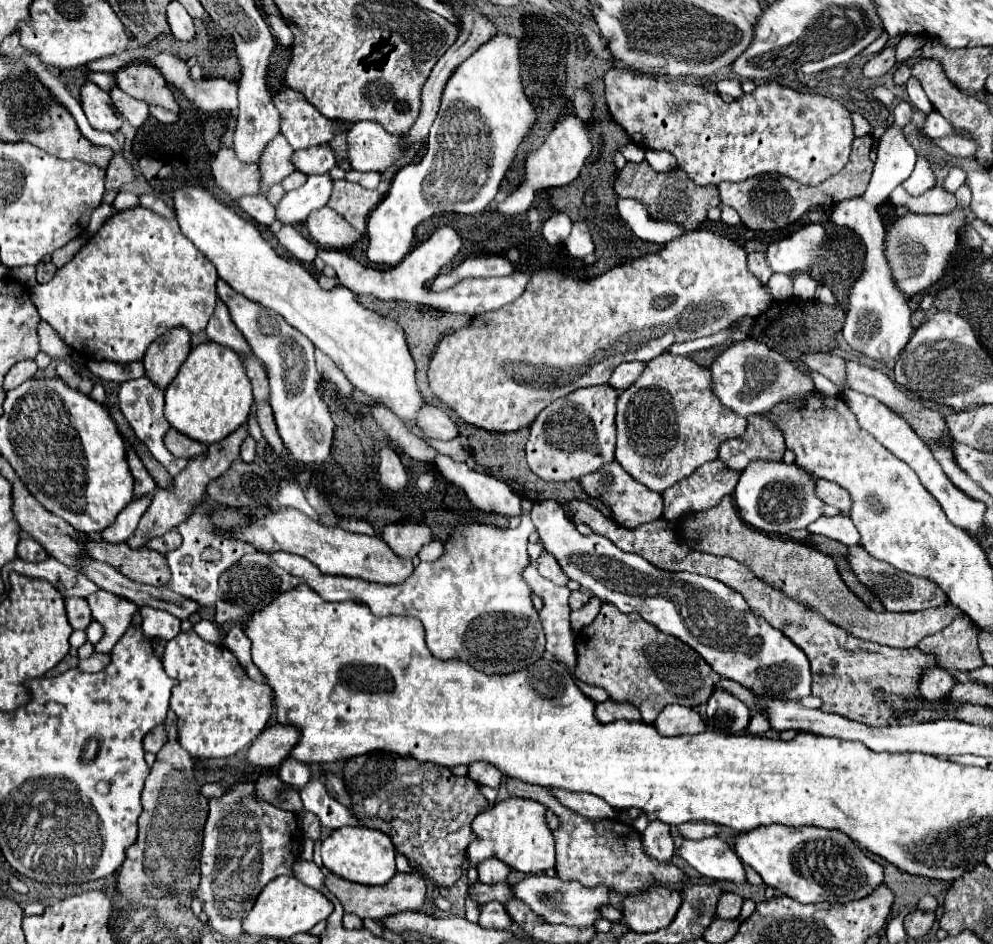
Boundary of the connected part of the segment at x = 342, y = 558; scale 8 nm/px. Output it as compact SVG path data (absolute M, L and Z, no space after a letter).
M281 509L269 515L253 515L253 523L243 529L233 529L227 535L249 541L259 551L287 551L301 555L315 563L325 575L343 575L343 577L359 577L371 583L381 585L399 585L413 575L413 563L409 557L395 555L387 543L379 537L355 535L347 533L339 527L327 527L319 521L309 519L305 513L297 509Z

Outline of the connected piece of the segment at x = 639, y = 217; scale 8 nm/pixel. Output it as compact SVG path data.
M617 197L617 211L619 217L631 227L631 231L643 239L643 241L653 241L653 243L661 243L665 245L667 241L683 235L683 229L679 229L673 223L665 223L665 221L653 221L649 219L645 207L639 201L633 199L621 199Z

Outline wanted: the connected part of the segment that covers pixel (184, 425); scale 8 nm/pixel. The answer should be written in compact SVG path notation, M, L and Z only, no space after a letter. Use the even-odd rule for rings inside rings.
M213 341L191 349L187 361L165 391L165 417L169 425L205 445L217 443L239 429L247 421L251 405L251 381L241 357Z

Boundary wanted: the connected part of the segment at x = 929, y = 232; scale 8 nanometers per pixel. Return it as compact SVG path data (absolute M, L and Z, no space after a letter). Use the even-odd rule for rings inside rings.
M955 209L953 215L917 215L917 213L909 213L905 217L895 219L893 225L887 227L887 257L891 261L891 271L895 273L897 285L903 289L903 293L907 295L915 295L925 291L927 287L931 287L945 271L947 261L955 255L957 251L957 231L971 223L975 219L975 215L969 209Z

